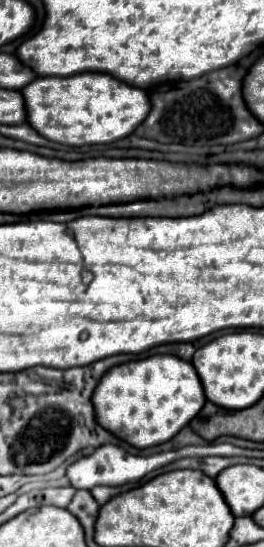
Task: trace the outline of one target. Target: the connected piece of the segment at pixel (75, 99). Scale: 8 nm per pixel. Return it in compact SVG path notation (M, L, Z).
M84 72L68 78L38 76L34 84L28 84L20 92L26 96L30 126L38 128L38 132L42 132L48 140L68 146L94 146L122 140L134 134L134 130L150 114L152 106L146 90L100 72Z

